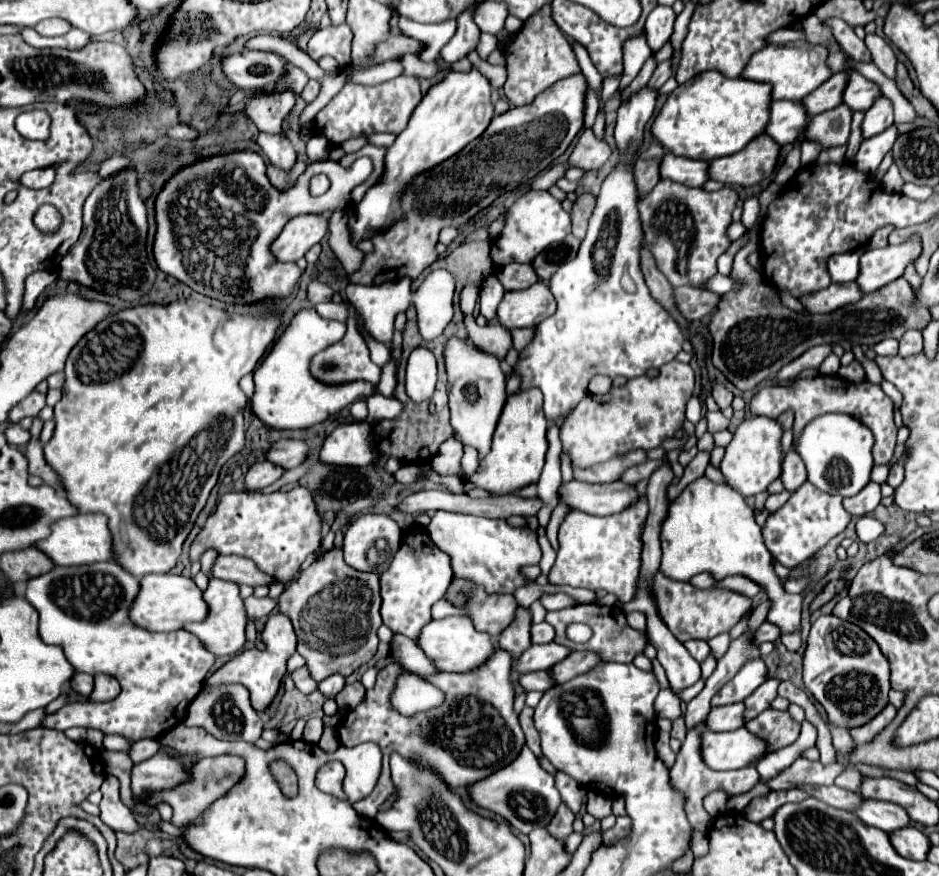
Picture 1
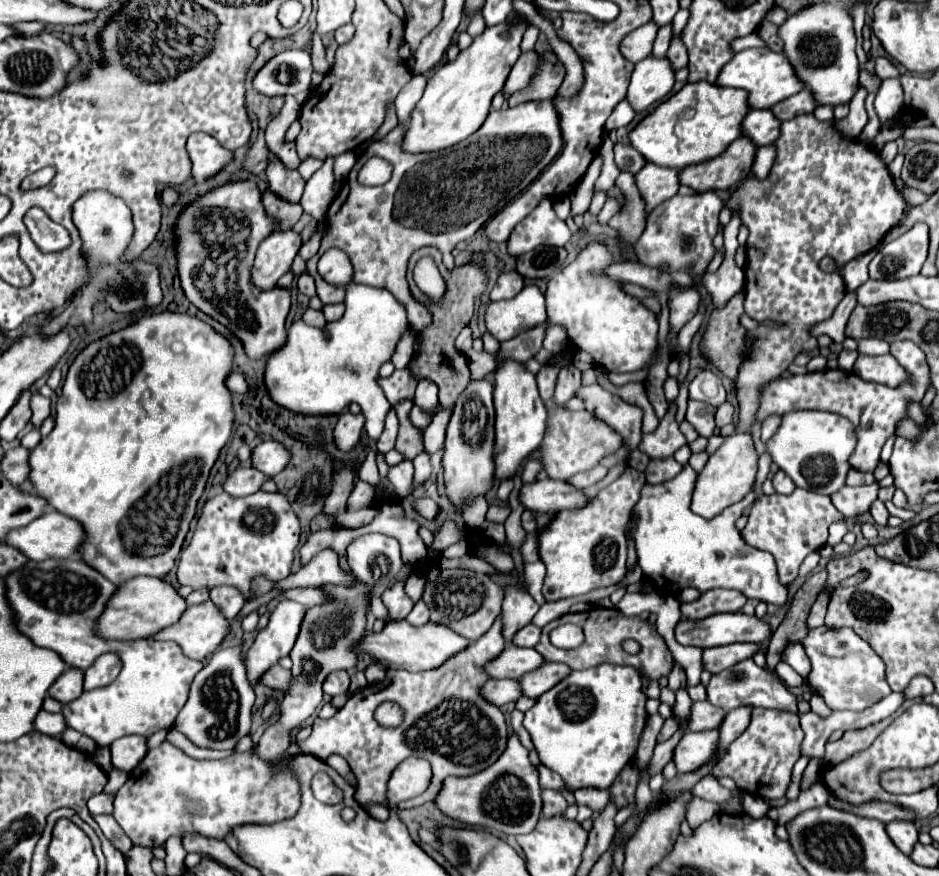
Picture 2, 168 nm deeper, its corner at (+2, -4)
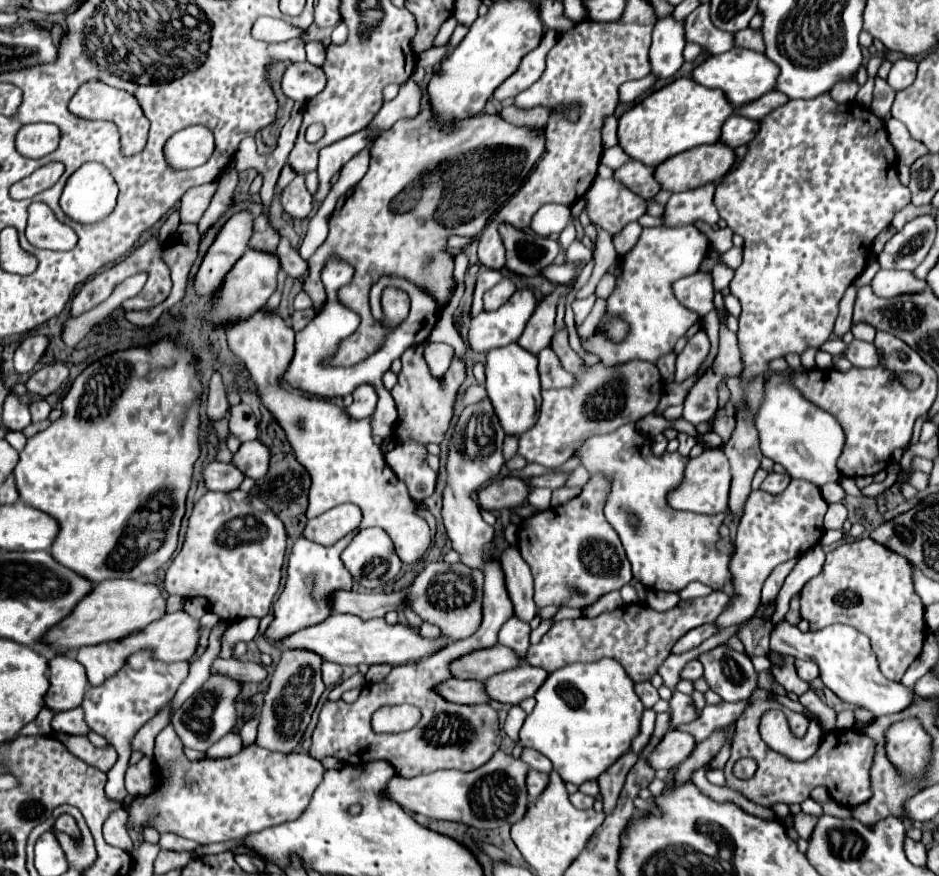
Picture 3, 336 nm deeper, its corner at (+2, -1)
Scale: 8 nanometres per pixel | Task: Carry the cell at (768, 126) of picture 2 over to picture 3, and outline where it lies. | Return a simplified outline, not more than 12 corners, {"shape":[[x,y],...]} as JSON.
{"shape":[[734,113],[722,127],[730,147],[750,143],[758,121]]}

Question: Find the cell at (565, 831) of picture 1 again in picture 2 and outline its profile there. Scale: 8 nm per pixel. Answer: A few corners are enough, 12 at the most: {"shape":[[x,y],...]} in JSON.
{"shape":[[542,792],[542,816],[556,816],[568,808],[562,792]]}

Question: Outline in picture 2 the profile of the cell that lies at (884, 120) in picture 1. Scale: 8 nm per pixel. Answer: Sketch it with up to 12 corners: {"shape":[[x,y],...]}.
{"shape":[[898,78],[882,80],[874,106],[884,126],[904,110]]}

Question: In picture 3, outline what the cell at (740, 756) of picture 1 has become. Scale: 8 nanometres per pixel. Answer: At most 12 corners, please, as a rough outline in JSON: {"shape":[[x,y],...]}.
{"shape":[[670,731],[648,757],[654,769],[686,761],[694,737]]}

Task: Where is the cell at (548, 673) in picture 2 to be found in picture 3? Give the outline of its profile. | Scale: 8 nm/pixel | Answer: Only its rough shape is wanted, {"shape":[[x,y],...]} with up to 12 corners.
{"shape":[[522,663],[486,679],[494,701],[534,697],[548,671]]}

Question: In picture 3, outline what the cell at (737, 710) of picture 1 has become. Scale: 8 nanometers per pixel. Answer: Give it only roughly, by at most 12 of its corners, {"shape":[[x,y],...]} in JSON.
{"shape":[[680,691],[670,699],[672,725],[698,719],[698,709],[690,695]]}

